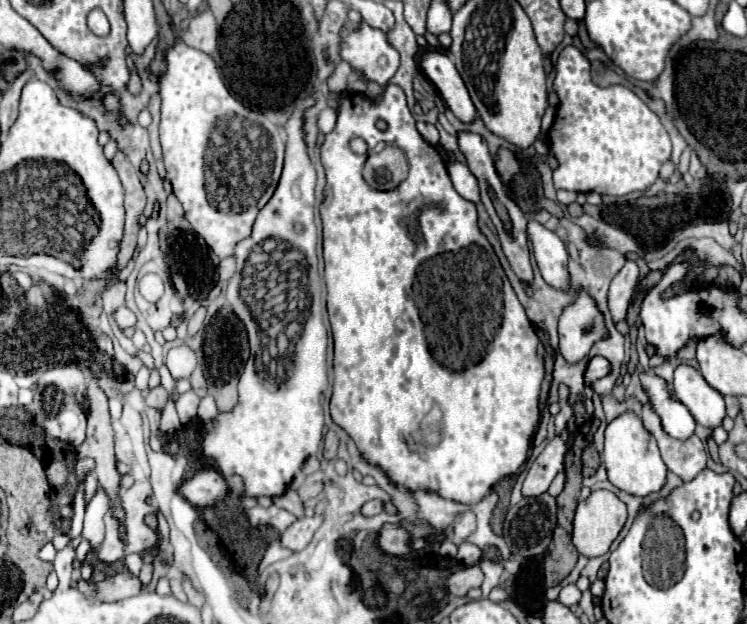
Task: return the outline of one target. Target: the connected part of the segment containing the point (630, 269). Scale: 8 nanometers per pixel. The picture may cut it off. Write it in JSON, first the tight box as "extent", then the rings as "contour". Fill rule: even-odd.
{"extent":[608,261,640,323],"contour":[[[626,261],[624,267],[620,269],[620,273],[610,283],[608,309],[610,309],[614,323],[620,323],[626,317],[626,309],[630,305],[630,299],[640,285],[638,277],[640,277],[640,271],[638,271],[636,261]]]}

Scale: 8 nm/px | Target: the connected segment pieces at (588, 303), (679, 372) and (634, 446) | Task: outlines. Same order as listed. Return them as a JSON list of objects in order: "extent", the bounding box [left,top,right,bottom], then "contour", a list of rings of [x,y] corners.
[{"extent":[558,293,606,363],"contour":[[[580,293],[574,305],[564,309],[558,323],[558,333],[560,353],[568,363],[582,361],[588,355],[590,347],[598,339],[606,337],[604,319],[586,293]]]},{"extent":[674,365,726,429],"contour":[[[680,365],[674,371],[674,393],[690,409],[696,423],[716,429],[726,417],[726,405],[718,391],[714,391],[698,369]]]},{"extent":[600,413,668,497],"contour":[[[624,413],[606,427],[606,441],[604,441],[604,451],[600,459],[608,471],[610,483],[630,495],[646,497],[650,493],[658,493],[666,485],[668,471],[666,471],[664,461],[660,459],[656,441],[642,427],[642,421],[634,413]]]}]

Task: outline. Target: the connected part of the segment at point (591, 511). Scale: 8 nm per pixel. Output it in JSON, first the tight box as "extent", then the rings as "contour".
{"extent":[572,491,628,557],"contour":[[[592,491],[588,499],[578,503],[576,509],[576,517],[574,517],[574,533],[572,533],[572,543],[578,549],[580,555],[584,557],[600,557],[604,553],[608,553],[612,541],[618,537],[618,533],[622,531],[624,523],[626,523],[628,511],[624,501],[620,501],[612,491]]]}

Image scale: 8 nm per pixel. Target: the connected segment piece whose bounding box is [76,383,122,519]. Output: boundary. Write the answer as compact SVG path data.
M92 383L90 391L88 391L88 399L90 399L90 413L88 413L88 429L86 429L86 441L76 449L76 457L84 459L90 457L94 459L94 473L110 501L110 509L112 515L116 515L116 519L120 519L120 473L116 471L114 465L114 441L112 441L112 427L110 427L110 415L108 415L108 405L106 405L106 397L100 391L100 387L96 383Z

